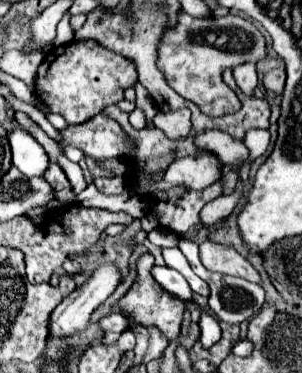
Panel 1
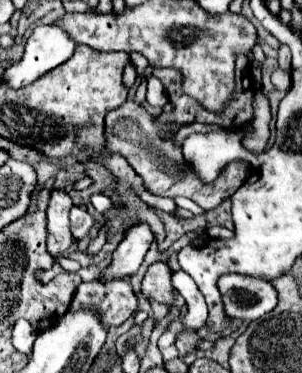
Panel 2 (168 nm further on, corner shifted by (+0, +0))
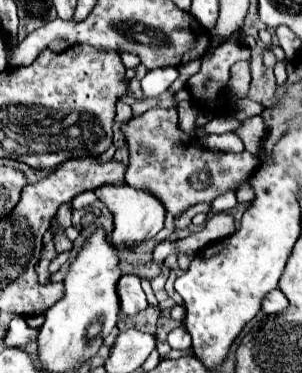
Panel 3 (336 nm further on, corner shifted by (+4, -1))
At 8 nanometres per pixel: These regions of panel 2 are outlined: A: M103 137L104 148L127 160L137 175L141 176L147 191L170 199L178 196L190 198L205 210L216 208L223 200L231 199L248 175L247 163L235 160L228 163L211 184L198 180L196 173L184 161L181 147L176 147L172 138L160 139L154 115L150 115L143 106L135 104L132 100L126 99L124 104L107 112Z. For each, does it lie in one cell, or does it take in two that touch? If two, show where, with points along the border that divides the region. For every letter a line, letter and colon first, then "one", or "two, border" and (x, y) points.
A: one

